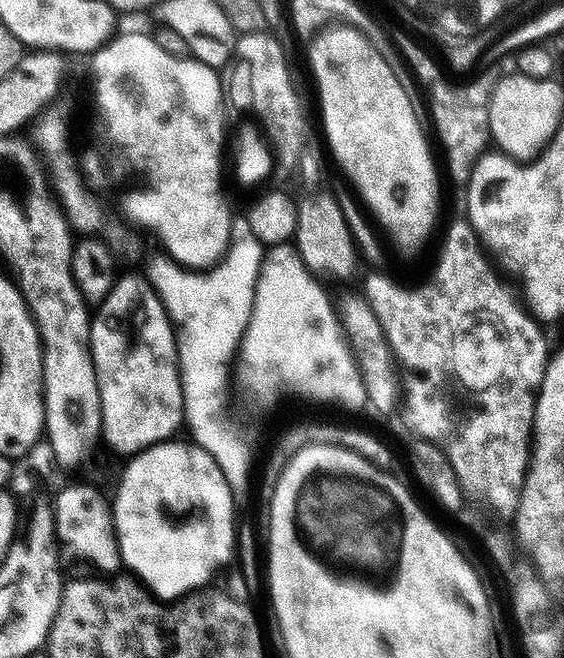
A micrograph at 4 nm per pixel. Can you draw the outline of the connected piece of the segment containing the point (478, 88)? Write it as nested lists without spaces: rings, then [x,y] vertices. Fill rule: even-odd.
[[[395,37],[394,43],[403,63],[412,69],[415,79],[423,87],[424,84],[428,87],[426,100],[430,105],[430,124],[431,127],[436,127],[436,136],[444,147],[444,156],[448,159],[448,172],[452,175],[453,182],[460,186],[467,185],[474,166],[490,148],[488,103],[494,86],[500,81],[501,69],[496,66],[485,68],[479,73],[481,76],[477,80],[472,80],[461,88],[455,88],[454,85],[448,84],[447,78],[440,73],[439,66],[410,37]]]

